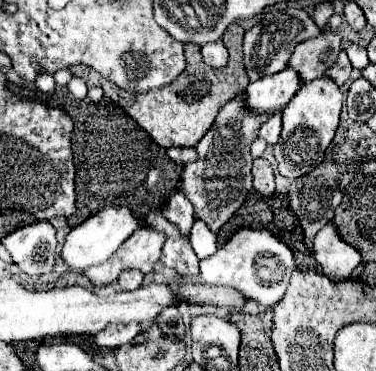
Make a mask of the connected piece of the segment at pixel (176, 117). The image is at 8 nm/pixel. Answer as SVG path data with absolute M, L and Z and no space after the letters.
M235 21L231 23L231 27L227 27L222 37L222 42L229 52L229 62L227 67L221 69L213 69L207 67L201 59L201 51L199 45L185 45L185 57L187 57L187 67L185 73L181 77L177 77L173 81L173 85L163 87L163 89L155 89L151 93L127 93L123 89L119 89L115 83L103 79L99 73L95 73L89 67L77 65L71 69L71 73L75 77L85 79L87 87L101 87L105 91L105 97L111 99L113 103L117 103L121 109L125 109L125 113L135 119L139 123L139 127L143 127L157 145L161 147L197 147L197 143L201 141L203 133L207 133L207 129L213 125L219 109L235 99L247 85L249 85L249 77L245 73L245 65L243 65L243 33L245 29Z

